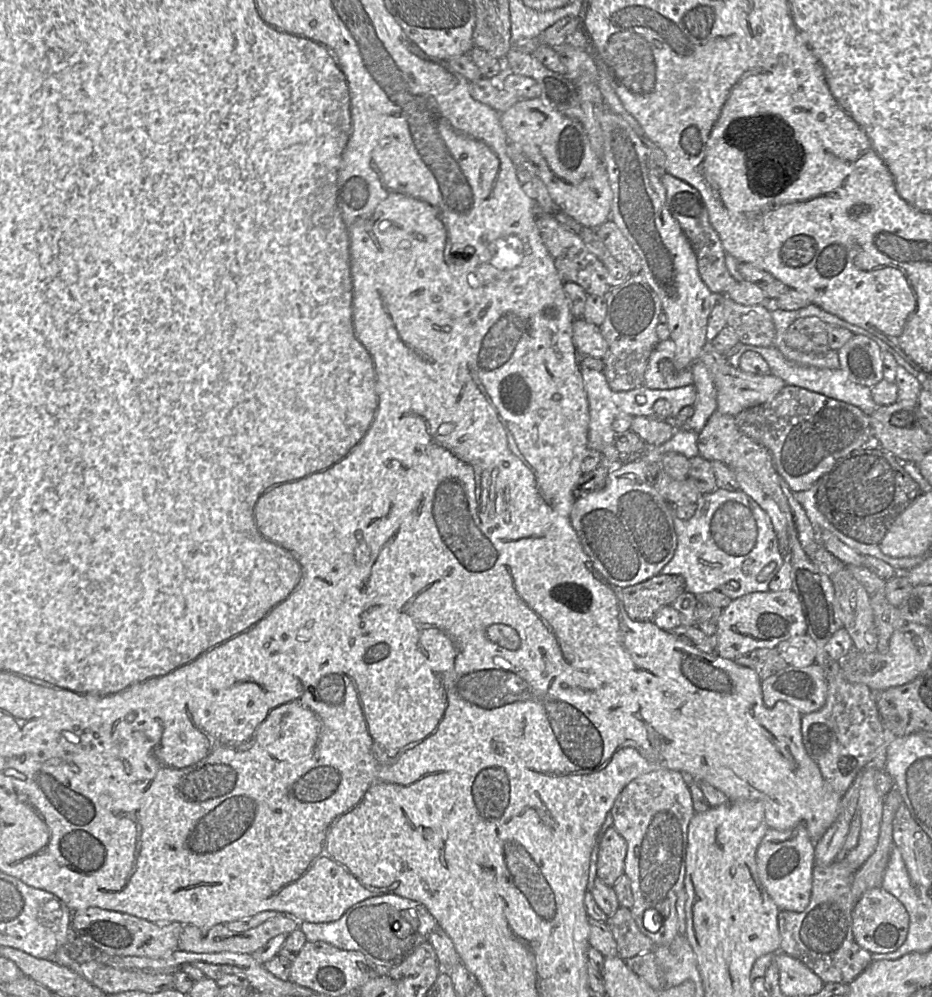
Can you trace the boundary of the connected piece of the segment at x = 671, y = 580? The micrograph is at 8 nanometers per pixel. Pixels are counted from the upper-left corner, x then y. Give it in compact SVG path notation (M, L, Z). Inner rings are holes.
M660 573L639 584L622 588L621 602L630 619L647 622L684 592L685 580L682 576Z

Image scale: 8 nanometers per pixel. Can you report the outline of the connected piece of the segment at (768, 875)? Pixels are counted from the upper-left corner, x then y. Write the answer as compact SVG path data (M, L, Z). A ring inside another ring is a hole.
M799 824L789 830L769 828L758 846L756 864L763 886L780 910L805 910L812 893L815 841L810 838L804 825Z

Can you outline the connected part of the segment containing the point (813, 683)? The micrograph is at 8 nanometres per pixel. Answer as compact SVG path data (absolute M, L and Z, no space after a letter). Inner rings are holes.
M816 663L804 667L788 665L762 680L761 688L767 707L783 701L796 707L802 715L821 709L828 694L823 669Z

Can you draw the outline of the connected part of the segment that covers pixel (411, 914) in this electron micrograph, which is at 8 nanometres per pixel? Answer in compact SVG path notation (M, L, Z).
M396 895L372 897L349 908L343 916L330 923L299 922L300 929L307 941L322 941L342 950L357 951L373 966L376 973L387 973L400 965L419 945L428 941L430 934L437 928L437 922L421 904Z

